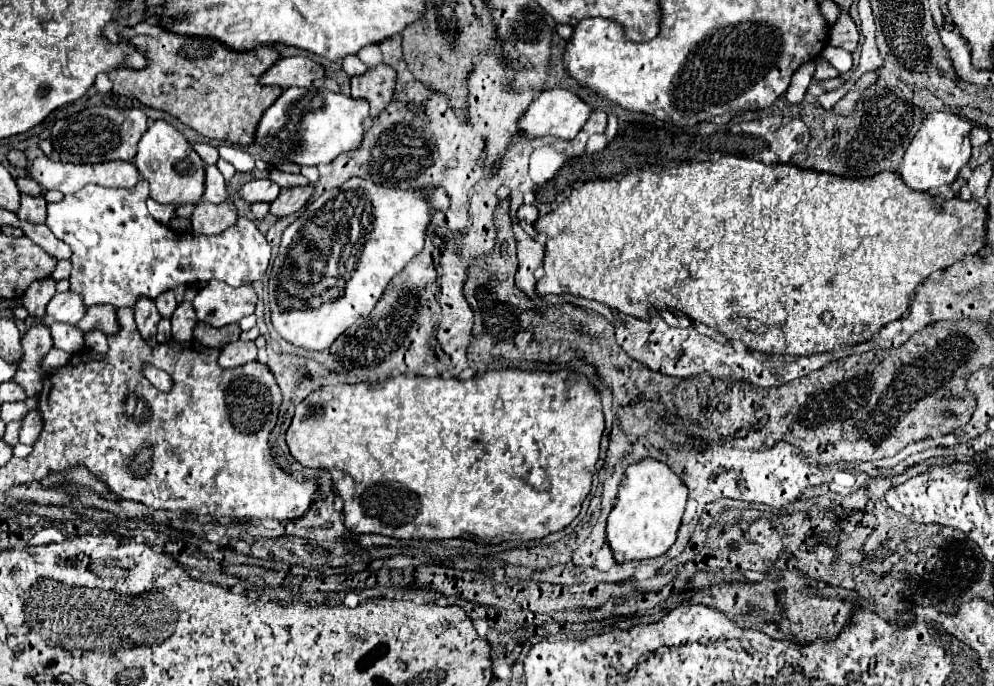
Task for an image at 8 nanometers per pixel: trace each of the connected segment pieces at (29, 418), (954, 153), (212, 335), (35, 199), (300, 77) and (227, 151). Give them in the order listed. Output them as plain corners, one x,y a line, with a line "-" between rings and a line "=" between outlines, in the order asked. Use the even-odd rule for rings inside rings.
29,412
23,420
23,428
21,428
21,440
23,444
33,444
39,438
41,432
41,414
39,412
=
939,110
939,112
927,114
919,132
915,134
913,142
905,150
903,164
899,168
899,174
905,180
905,184
911,190
919,190
919,192
929,192
943,184
951,184
957,178
959,170
969,162
971,128
973,128
971,120
967,120
959,114
953,114
953,112
=
197,322
193,330
193,338
207,348
223,348
229,342
239,340
239,334
241,334
239,324
229,324
225,328
213,328
205,322
=
21,194
21,206
17,210
19,220
27,220
33,224
45,222
45,198
43,196
29,196
=
293,56
293,58
283,58
279,62
275,62
263,76
261,76
261,84
269,86
281,86
281,88
289,88
289,86
303,86
309,88
313,84
313,80
323,78
325,76
325,68
307,58
307,56
=
221,144
221,146
219,146
219,156
221,156
223,160
229,160
239,172
251,172
251,170
255,168
255,158
253,158
249,152
237,148
237,146

